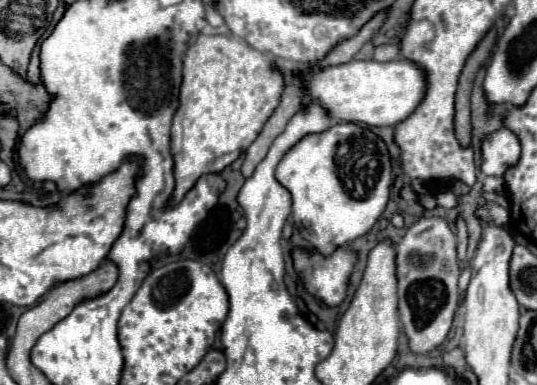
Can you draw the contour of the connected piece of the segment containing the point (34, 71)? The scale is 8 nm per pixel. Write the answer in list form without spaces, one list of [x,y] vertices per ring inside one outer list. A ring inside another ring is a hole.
[[[40,42],[36,44],[36,48],[34,48],[34,52],[32,52],[32,58],[30,58],[30,66],[28,66],[28,80],[32,82],[32,84],[38,84],[40,82],[40,58],[38,58],[38,54],[40,54]]]

